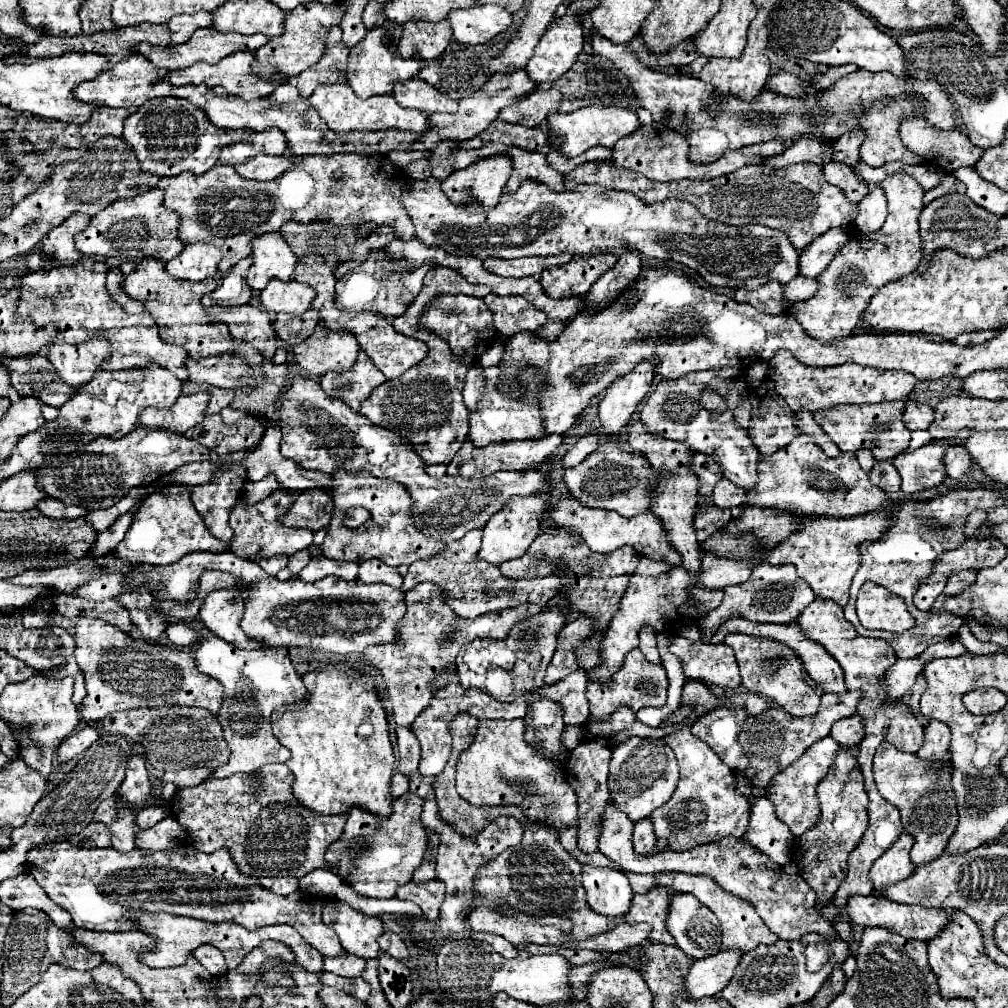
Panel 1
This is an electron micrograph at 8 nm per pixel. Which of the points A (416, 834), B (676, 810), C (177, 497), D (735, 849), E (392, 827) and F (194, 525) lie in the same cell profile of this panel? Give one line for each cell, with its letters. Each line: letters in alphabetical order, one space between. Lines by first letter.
A E
B
C F
D

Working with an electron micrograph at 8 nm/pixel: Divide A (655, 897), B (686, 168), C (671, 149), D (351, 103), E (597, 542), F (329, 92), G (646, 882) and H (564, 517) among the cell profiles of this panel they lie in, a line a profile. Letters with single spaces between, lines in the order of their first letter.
A
B C
D F
E H
G

